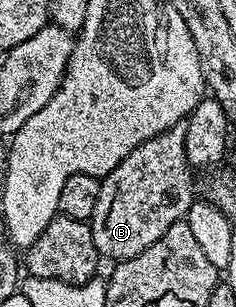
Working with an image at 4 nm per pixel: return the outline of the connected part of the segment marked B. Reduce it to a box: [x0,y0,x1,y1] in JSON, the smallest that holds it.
[89,123,193,263]

